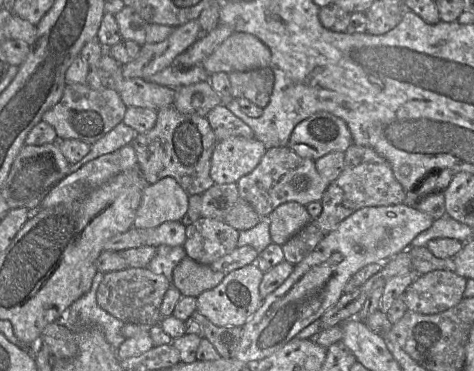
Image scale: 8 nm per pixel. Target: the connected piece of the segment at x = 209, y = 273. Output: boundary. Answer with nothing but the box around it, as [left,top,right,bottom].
[171,256,224,298]

